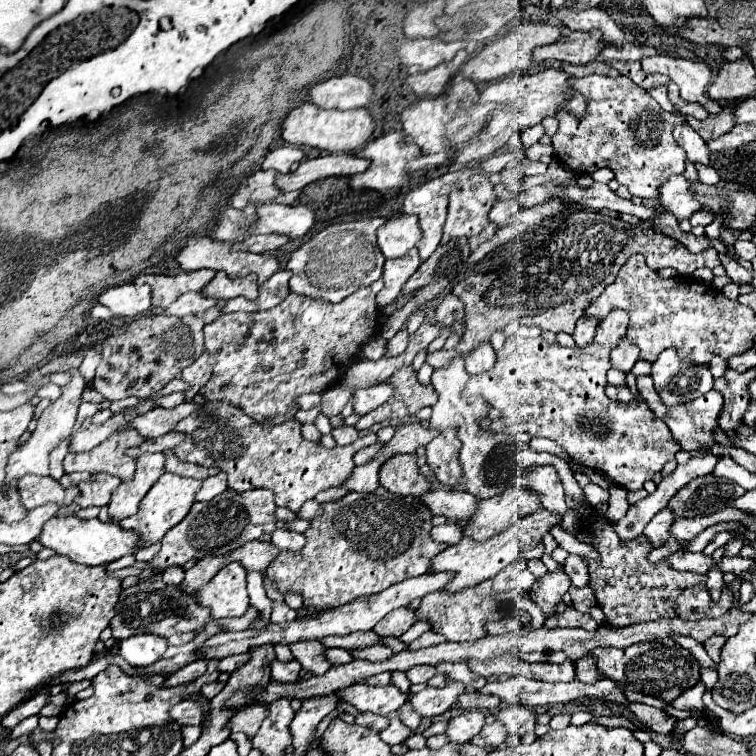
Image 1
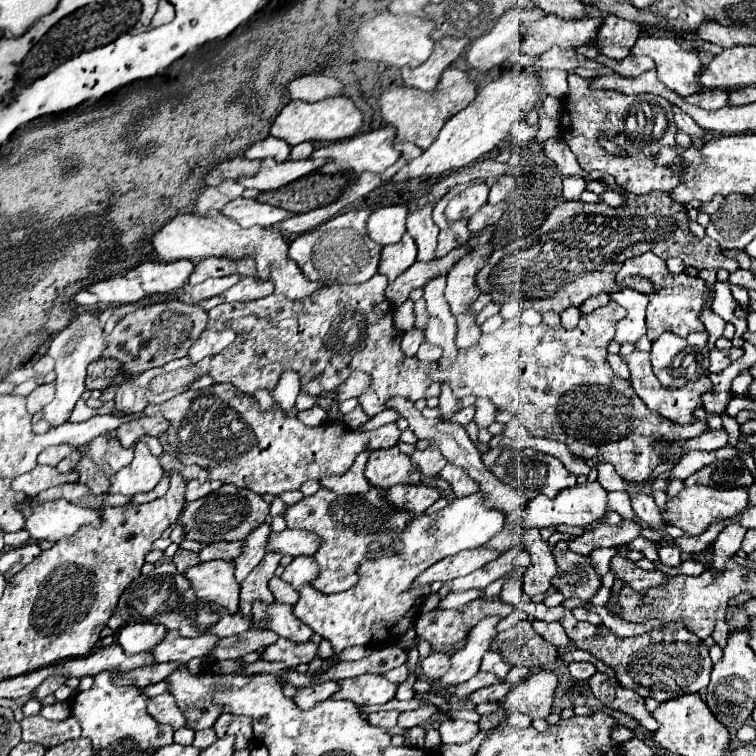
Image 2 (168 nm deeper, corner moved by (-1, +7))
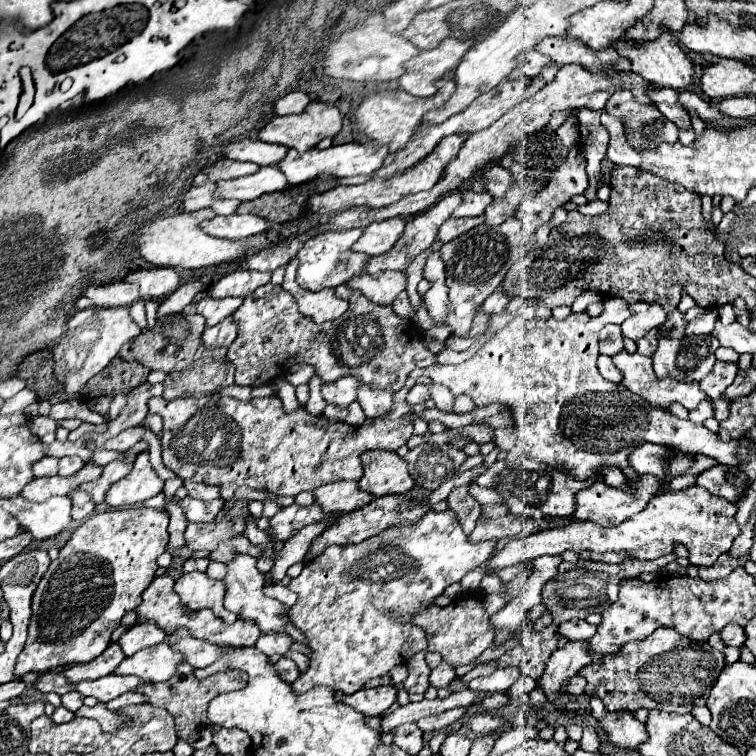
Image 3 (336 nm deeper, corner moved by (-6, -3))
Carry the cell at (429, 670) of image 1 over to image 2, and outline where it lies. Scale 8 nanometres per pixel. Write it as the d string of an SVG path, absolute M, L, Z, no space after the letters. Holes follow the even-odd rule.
M433 652L427 658L421 660L421 672L423 676L431 678L431 680L439 680L439 676L443 676L449 668L449 656L441 654L441 652Z

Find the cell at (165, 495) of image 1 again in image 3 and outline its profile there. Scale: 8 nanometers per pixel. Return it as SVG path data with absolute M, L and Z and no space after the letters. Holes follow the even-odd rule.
M134 506L126 510L104 512L88 518L78 526L66 546L60 550L58 560L50 564L40 580L32 598L32 618L28 626L28 640L18 656L16 678L26 672L48 672L72 662L90 662L98 658L110 644L110 636L120 626L122 616L140 604L140 594L152 582L158 568L156 558L168 546L168 512L156 508Z

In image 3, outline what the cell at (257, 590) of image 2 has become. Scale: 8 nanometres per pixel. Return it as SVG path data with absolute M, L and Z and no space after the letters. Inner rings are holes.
M328 522L308 524L308 526L304 526L302 530L298 530L292 538L288 538L288 540L284 542L282 552L280 552L280 556L276 558L274 568L270 570L270 574L272 574L272 578L274 578L272 584L280 582L280 578L286 576L286 570L288 570L292 564L304 560L308 548L310 548L310 544L312 544L312 540L314 540L316 536L320 536L328 526L330 526Z

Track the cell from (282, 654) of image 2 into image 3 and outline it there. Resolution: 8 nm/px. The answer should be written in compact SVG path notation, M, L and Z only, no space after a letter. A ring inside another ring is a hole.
M286 632L278 634L260 634L256 648L262 650L266 656L284 656L290 650L292 638Z

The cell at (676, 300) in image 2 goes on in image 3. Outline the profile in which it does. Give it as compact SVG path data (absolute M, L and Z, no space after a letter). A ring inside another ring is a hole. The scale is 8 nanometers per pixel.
M680 310L672 312L668 316L668 322L664 322L662 326L664 330L670 330L670 332L664 332L664 336L672 336L672 338L684 338L684 328L686 328L686 320L684 320L684 314Z

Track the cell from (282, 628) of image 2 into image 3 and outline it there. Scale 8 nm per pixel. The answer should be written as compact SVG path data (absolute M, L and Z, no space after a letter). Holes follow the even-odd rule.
M236 554L230 562L228 562L228 572L224 576L224 586L226 586L226 594L224 594L224 606L228 610L232 610L234 614L240 614L240 618L248 618L254 620L262 632L278 632L284 630L284 620L280 618L280 612L286 610L286 606L282 602L276 602L274 598L268 598L262 592L264 582L264 574L258 572L256 568L256 558L248 556L248 554Z

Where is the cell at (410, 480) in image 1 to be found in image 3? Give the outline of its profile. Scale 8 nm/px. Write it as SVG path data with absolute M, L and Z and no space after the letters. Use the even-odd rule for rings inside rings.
M368 450L360 456L360 460L364 466L364 476L358 480L358 486L372 496L404 494L414 486L406 462L396 452Z

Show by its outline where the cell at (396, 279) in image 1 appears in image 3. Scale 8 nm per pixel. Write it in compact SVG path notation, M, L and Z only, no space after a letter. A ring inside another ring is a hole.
M452 192L452 194L442 196L432 208L428 208L428 210L416 214L416 218L412 218L412 220L406 222L406 228L404 228L402 236L398 238L396 246L392 246L392 250L388 250L388 252L384 252L384 254L380 254L380 256L370 258L370 260L366 262L366 268L364 268L364 270L366 270L368 274L376 274L376 272L382 272L382 270L406 270L406 266L410 264L412 258L416 258L422 250L430 248L430 244L432 244L432 242L436 240L436 236L438 236L438 228L442 226L442 222L444 222L446 218L450 218L450 214L452 214L454 208L460 204L460 200L462 200L462 194L460 194L460 192Z

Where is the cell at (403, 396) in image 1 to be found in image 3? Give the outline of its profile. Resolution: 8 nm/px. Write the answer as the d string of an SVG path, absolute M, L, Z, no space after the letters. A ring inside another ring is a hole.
M264 284L264 286L260 286L258 290L254 290L252 296L246 296L244 302L242 302L242 306L234 312L234 318L236 318L236 322L238 322L238 336L236 336L236 340L230 344L230 362L236 366L236 384L240 384L240 386L258 386L258 384L266 384L266 382L270 382L270 379L272 378L271 368L288 366L288 362L292 360L292 364L300 364L300 362L312 364L312 366L316 368L316 374L320 376L322 382L332 383L341 377L352 374L352 376L360 376L360 380L362 380L364 384L372 384L372 386L376 386L376 388L384 388L384 390L400 390L400 388L404 386L404 382L406 382L406 376L408 376L416 366L428 366L428 364L434 364L434 354L422 344L422 340L420 340L420 336L418 336L418 332L416 332L418 326L416 326L412 320L404 320L404 318L400 318L400 316L392 310L392 306L378 306L378 304L374 304L374 302L372 302L370 298L366 298L362 292L358 292L358 290L350 290L346 284L342 284L342 286L338 288L338 296L340 296L340 298L346 298L346 300L350 302L350 308L348 308L348 312L346 312L344 316L340 316L340 318L336 318L336 320L332 320L332 322L324 322L324 324L314 324L312 318L300 314L300 312L298 312L298 304L296 304L296 300L294 300L292 294L288 294L282 286Z

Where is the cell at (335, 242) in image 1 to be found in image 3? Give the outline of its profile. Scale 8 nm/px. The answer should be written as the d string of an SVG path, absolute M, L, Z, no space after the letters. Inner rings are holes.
M354 228L354 230L346 230L346 232L326 232L326 234L318 234L310 240L306 240L302 244L302 248L298 250L298 274L296 274L296 282L310 292L318 292L324 288L336 288L340 284L346 284L350 278L364 274L364 266L368 262L366 254L358 254L352 252L352 244L360 238L362 230Z

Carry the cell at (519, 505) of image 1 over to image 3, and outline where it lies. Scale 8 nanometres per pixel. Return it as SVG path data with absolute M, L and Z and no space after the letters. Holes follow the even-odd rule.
M428 510L414 524L390 526L360 544L328 546L320 556L306 562L302 574L288 584L288 588L298 594L298 600L288 614L304 634L312 652L308 670L296 678L292 688L298 694L304 694L312 686L330 686L334 690L352 694L364 688L368 680L384 676L394 666L406 664L414 654L424 652L428 646L426 634L404 620L426 604L432 604L432 600L440 596L446 586L460 582L470 570L480 566L492 554L494 546L496 542L470 544L468 536L464 536L452 514L434 510ZM394 612L398 612L402 618L392 620L390 614Z

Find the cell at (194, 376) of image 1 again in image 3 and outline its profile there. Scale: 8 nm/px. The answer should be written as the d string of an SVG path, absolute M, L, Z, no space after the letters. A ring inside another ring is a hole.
M228 316L216 326L206 326L202 334L202 344L206 348L228 348L234 342L236 332L238 332L238 326L232 320L232 316Z

